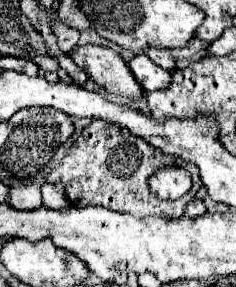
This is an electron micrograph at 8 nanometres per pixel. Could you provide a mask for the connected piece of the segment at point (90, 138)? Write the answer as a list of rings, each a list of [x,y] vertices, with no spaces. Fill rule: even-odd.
[[[91,121],[83,129],[79,139],[69,147],[65,159],[45,175],[45,181],[49,183],[63,181],[67,201],[71,205],[79,205],[79,207],[95,205],[117,213],[131,213],[133,217],[147,217],[147,215],[181,217],[187,203],[195,197],[195,193],[203,185],[195,165],[183,161],[181,157],[163,153],[161,149],[149,145],[145,139],[131,135],[121,125],[111,125],[111,121]],[[169,165],[183,167],[193,173],[193,187],[189,189],[189,193],[185,193],[181,199],[175,201],[157,199],[149,189],[149,177],[157,169]]]

